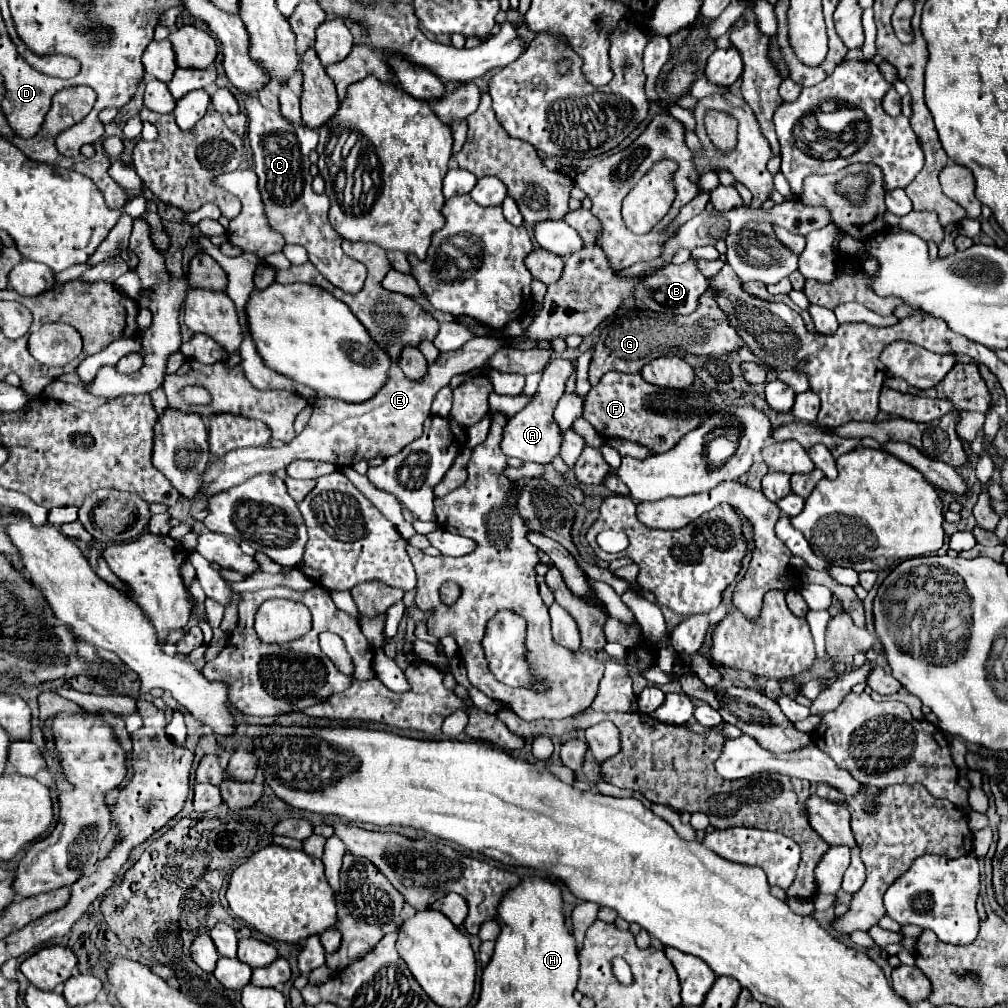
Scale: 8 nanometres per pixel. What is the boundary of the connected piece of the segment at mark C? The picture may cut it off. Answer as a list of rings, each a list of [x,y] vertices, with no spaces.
[[[247,99],[245,107],[249,117],[247,137],[253,149],[255,173],[259,177],[259,191],[271,229],[281,233],[285,237],[285,243],[305,247],[309,253],[309,261],[335,287],[343,289],[345,293],[359,293],[359,289],[365,283],[367,269],[363,263],[349,259],[343,253],[341,249],[343,237],[339,237],[331,229],[327,219],[329,197],[325,193],[313,193],[311,189],[313,177],[309,175],[309,151],[317,147],[317,139],[319,139],[317,131],[285,121],[281,113],[267,111],[259,103],[259,99]]]

